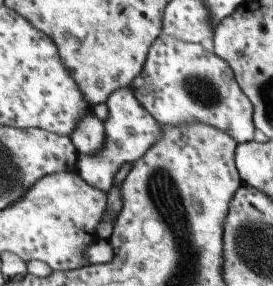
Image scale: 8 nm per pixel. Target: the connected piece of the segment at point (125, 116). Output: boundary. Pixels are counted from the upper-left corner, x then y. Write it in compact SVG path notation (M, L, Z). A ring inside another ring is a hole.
M131 88L115 91L106 103L109 116L105 123L105 148L101 152L78 155L76 170L94 187L110 191L116 175L126 163L138 161L158 140L162 139L159 121L138 101Z

